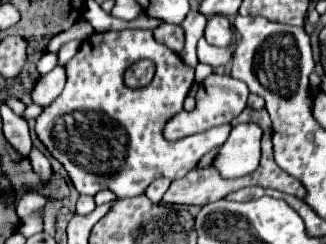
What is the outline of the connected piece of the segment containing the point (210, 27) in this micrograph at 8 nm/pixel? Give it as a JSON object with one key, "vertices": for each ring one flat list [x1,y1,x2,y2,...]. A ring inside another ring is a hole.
{"vertices":[[223,16,211,18,205,26,205,38,211,46,221,46,221,48,229,46,229,42,233,38,233,30,231,30,229,20]]}

